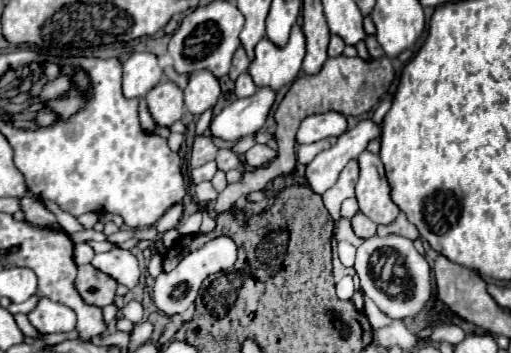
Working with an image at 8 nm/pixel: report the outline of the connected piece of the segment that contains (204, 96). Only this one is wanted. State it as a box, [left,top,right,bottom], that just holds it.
[185,69,221,115]

